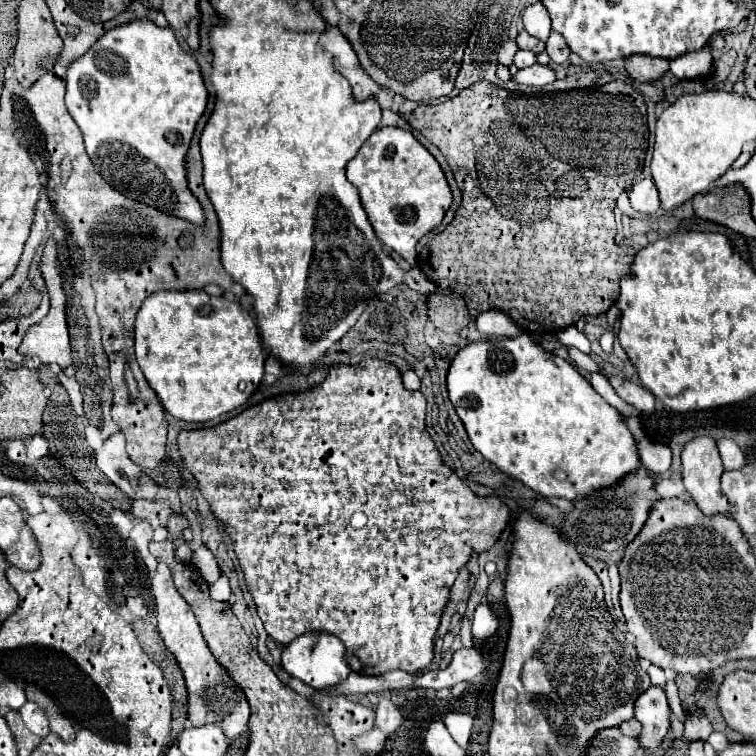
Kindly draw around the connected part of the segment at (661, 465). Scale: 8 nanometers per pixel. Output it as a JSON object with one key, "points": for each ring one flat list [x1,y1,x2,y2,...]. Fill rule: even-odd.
{"points":[[649,439,637,443,639,457,645,469,649,469,653,475,665,473,671,467,671,449,661,443,653,443]]}

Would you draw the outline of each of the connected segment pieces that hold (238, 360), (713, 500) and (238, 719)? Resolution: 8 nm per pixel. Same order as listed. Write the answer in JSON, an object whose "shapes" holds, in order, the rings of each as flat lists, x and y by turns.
{"shapes":[[[157,291,149,295,135,321,135,355,163,409,177,419,193,423,209,421,241,407,258,390,267,359,259,329,249,311,237,301,209,297,205,291]],[[711,437,691,439,681,453,685,489,705,515,727,513,729,503,721,493,719,479,723,473,717,441]],[[183,603,183,607,173,607,173,617,159,617,157,607,155,613,159,635,165,641,165,647,175,655,185,677,189,693,189,721,195,727,201,727,205,723,217,723,229,739,235,739,237,735,245,733,249,721,247,699,243,697,243,691,235,685,235,681,231,681,227,671,211,655,207,643,203,641,195,615,191,613,191,607,187,603]]]}

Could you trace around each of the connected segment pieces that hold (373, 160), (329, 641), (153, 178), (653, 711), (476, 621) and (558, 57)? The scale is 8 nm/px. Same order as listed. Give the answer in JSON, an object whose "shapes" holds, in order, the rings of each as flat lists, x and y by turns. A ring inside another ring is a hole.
{"shapes":[[[383,127,373,131,373,135,363,143,359,153,347,163,347,179,359,189,363,209,375,229,375,235,389,249,399,253,411,267,417,266,417,253,413,247,423,235,433,231,443,221,447,209,453,203,453,193,437,159,409,131,403,131,399,127]],[[325,631,303,633,301,637,293,639,289,645,285,645,283,655,281,655,281,665,291,677,303,681,305,685,311,685,313,689,325,689,325,687,337,685,351,675,351,667,347,661,347,649,345,649,343,641]],[[149,19,111,29,67,69,65,105,83,133,87,153,99,175,123,195,199,227,205,225,205,215,187,185,187,151,207,99,209,93,195,57,181,49,173,29,161,29]],[[649,687,635,701,635,719,641,723,639,745,643,751,655,751,671,729,671,709,661,687]],[[479,605,475,609,475,617,473,617,473,637,475,639,487,639,495,633,497,629,497,617,493,615,493,611,487,605]],[[551,31,549,39,547,39,547,53,553,63,565,63,569,59,571,51,567,49,567,41,563,39,563,35]]]}

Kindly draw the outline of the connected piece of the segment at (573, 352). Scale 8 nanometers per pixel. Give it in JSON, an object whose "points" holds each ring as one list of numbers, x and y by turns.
{"points":[[569,347,569,355,571,355,571,359,573,359,573,363,577,365,577,367,581,367,581,369,587,369,587,371,591,371,591,373,603,373,603,369,589,357,589,355,585,355,585,353,581,353,579,349,575,349,575,347]]}

